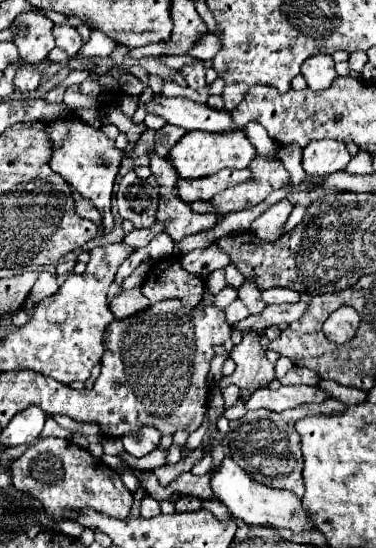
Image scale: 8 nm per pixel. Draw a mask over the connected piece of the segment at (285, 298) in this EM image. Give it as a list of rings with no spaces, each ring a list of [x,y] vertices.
[[[266,289],[266,291],[262,291],[262,299],[268,305],[272,305],[272,303],[298,303],[300,293],[296,293],[292,289]]]

